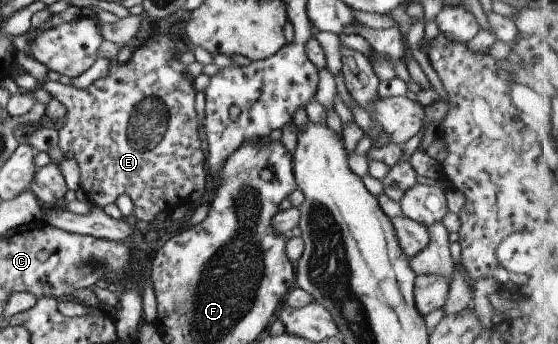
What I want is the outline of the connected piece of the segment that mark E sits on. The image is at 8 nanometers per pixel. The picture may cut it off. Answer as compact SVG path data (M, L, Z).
M175 25L169 29L155 29L152 35L144 41L138 49L134 52L130 59L122 64L118 64L117 59L110 60L110 69L106 73L106 77L97 79L87 88L78 89L72 86L66 86L59 82L59 80L46 81L40 87L48 91L54 99L57 99L67 109L66 125L58 131L58 145L65 153L72 153L73 158L76 159L80 167L80 184L79 187L84 191L87 199L98 207L106 207L112 205L116 201L118 195L128 195L134 205L133 218L142 219L142 221L154 220L156 215L161 211L172 212L175 208L187 204L189 202L189 195L194 191L203 191L206 187L206 158L207 155L201 148L200 136L198 134L198 118L195 110L196 87L194 87L194 77L188 77L186 65L183 65L176 59L178 51L176 51L176 40L174 37L178 34L179 28Z

